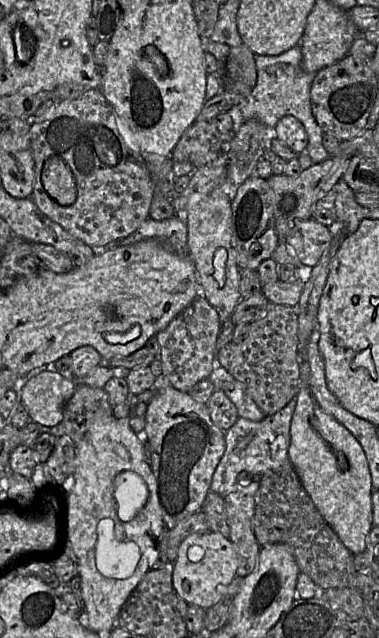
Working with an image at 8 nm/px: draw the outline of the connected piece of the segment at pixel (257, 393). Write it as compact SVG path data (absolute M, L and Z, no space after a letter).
M269 302L265 317L250 323L249 333L242 342L231 341L217 352L216 364L224 367L246 387L247 392L265 416L273 415L281 410L290 400L295 399L297 394L299 388L297 330L298 321L295 308Z

